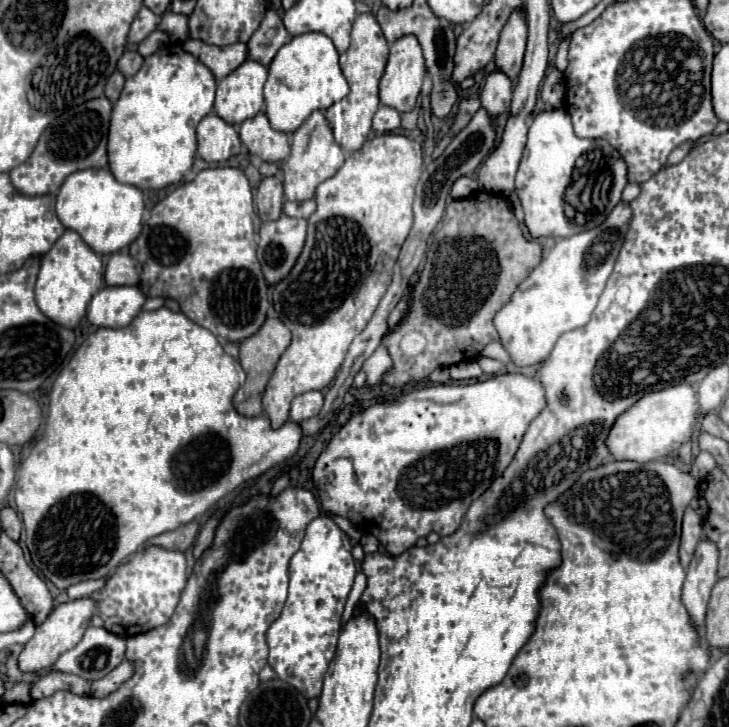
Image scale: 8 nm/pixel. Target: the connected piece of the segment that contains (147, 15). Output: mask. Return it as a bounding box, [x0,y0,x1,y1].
[128,6,160,44]

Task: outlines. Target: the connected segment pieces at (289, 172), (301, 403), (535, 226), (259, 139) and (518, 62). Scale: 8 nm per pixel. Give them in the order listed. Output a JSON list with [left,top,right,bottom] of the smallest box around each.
[[282,110,346,202],[290,392,324,422],[516,108,626,238],[240,112,290,162],[496,12,526,80]]

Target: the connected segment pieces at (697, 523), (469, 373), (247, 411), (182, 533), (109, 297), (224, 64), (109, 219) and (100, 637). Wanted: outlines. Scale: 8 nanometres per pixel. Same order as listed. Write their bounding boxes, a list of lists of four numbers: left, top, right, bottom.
[[680,508,702,568],[450,360,482,380],[234,318,290,416],[148,522,198,552],[86,286,144,328],[184,40,248,80],[56,168,144,254],[54,626,126,682]]

